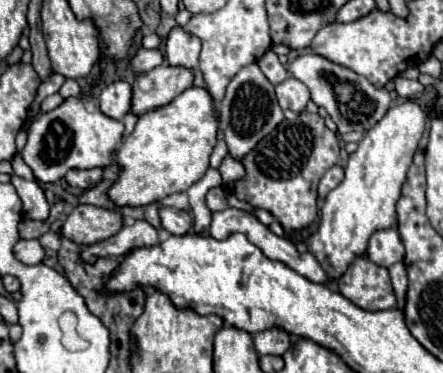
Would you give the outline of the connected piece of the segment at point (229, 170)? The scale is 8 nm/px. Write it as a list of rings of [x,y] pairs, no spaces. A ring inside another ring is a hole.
[[[227,153],[225,159],[221,161],[219,171],[221,171],[221,175],[223,175],[223,183],[225,183],[227,187],[231,187],[237,179],[241,179],[241,177],[245,175],[243,165],[241,165],[237,159],[233,159],[229,153]]]

